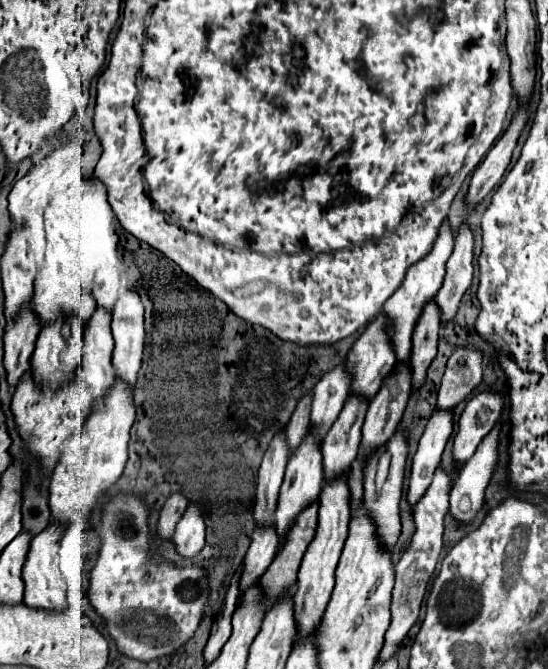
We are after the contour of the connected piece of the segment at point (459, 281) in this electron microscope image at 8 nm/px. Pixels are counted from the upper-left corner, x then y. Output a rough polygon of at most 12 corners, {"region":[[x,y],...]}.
{"region":[[461,226],[435,296],[441,328],[473,278],[473,232]]}

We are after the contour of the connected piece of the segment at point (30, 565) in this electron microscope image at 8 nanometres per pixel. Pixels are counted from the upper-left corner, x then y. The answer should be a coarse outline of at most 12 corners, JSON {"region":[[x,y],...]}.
{"region":[[63,528],[31,540],[23,566],[25,604],[65,612],[67,582],[59,572]]}

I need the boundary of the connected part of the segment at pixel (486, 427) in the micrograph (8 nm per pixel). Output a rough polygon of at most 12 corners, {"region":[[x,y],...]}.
{"region":[[499,394],[467,402],[453,440],[453,472],[475,454],[503,408]]}

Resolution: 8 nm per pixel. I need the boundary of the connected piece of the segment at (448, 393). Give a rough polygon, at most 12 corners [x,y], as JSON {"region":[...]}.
{"region":[[481,352],[447,360],[437,410],[453,410],[481,382]]}

